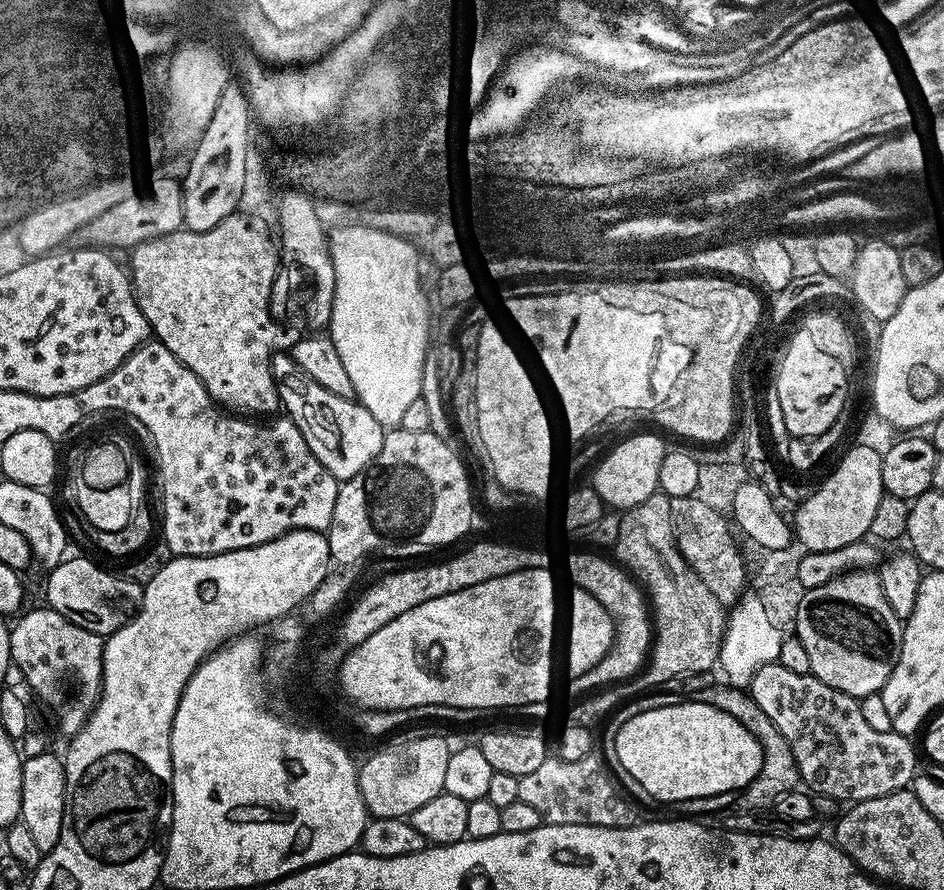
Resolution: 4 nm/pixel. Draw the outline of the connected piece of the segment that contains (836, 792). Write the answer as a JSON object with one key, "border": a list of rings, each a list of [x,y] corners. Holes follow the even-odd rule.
{"border":[[[773,662],[754,674],[750,691],[766,718],[773,720],[786,738],[801,781],[808,783],[807,787],[817,797],[829,796],[832,800],[847,802],[882,798],[882,794],[908,788],[917,775],[918,748],[911,744],[909,737],[872,729],[866,718],[862,718],[857,697],[826,686],[817,676],[794,674],[786,666]],[[875,756],[884,760],[884,776],[872,776],[876,768],[871,760]]]}

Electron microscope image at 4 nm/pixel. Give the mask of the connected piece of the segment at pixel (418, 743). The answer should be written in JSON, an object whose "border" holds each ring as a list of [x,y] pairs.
{"border":[[[420,736],[409,748],[384,748],[359,765],[358,786],[369,817],[411,818],[418,806],[444,791],[450,745],[440,736]]]}

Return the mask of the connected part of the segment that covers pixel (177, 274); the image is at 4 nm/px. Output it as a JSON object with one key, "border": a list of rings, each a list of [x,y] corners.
{"border":[[[233,214],[227,216],[222,222],[218,222],[218,226],[214,226],[210,230],[202,230],[201,232],[181,230],[179,232],[171,232],[165,236],[159,236],[153,240],[147,240],[144,244],[139,244],[138,247],[131,249],[130,252],[130,256],[132,256],[130,283],[132,292],[136,295],[136,305],[140,307],[144,317],[148,319],[148,327],[151,335],[159,340],[161,344],[164,344],[166,350],[170,350],[170,354],[177,356],[177,358],[197,376],[202,382],[202,386],[206,388],[212,395],[212,399],[215,400],[221,408],[231,410],[236,414],[247,414],[252,418],[268,418],[273,414],[279,413],[282,408],[280,395],[278,394],[276,383],[272,377],[272,357],[283,349],[280,347],[282,347],[284,343],[286,343],[285,345],[289,343],[287,330],[279,328],[279,326],[275,324],[277,321],[270,311],[272,283],[276,281],[276,273],[278,271],[278,265],[276,265],[278,248],[274,243],[273,235],[271,238],[268,234],[267,226],[264,225],[258,217],[240,215],[241,214]]]}

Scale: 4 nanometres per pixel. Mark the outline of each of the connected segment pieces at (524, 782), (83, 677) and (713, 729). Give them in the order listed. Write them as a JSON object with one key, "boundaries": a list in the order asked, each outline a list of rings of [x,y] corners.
{"boundaries":[[[[555,754],[549,755],[542,766],[537,766],[531,774],[518,779],[518,800],[527,802],[533,810],[538,810],[541,821],[558,826],[602,826],[603,828],[629,828],[638,823],[637,805],[622,791],[617,777],[612,777],[610,769],[604,765],[599,754],[580,758],[578,762],[566,762]]],[[[47,606],[32,608],[26,612],[15,621],[17,624],[13,623],[10,628],[11,663],[16,668],[20,667],[20,672],[24,675],[25,682],[32,687],[33,694],[40,696],[41,702],[48,707],[49,714],[56,719],[57,730],[64,738],[71,738],[88,721],[89,714],[95,710],[96,703],[100,700],[105,637],[90,630],[82,630],[82,626],[74,626],[74,622],[62,618],[62,614]]],[[[689,698],[685,704],[660,704],[645,712],[636,712],[614,733],[614,740],[621,744],[621,753],[615,763],[621,765],[623,775],[634,778],[653,801],[676,804],[679,800],[704,800],[707,796],[724,796],[727,792],[739,793],[762,770],[764,751],[758,738],[738,718],[730,718],[722,710]]]]}

